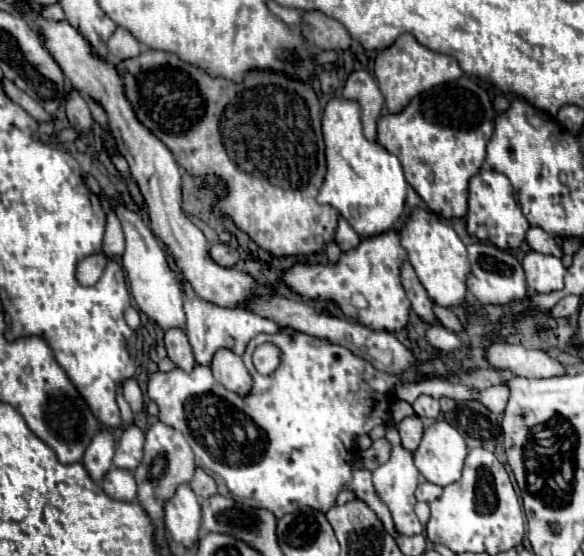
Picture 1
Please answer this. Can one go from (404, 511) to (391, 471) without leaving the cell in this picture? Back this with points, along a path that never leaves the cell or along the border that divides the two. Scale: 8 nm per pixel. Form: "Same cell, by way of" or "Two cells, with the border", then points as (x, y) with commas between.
Same cell, by way of (400, 477)

